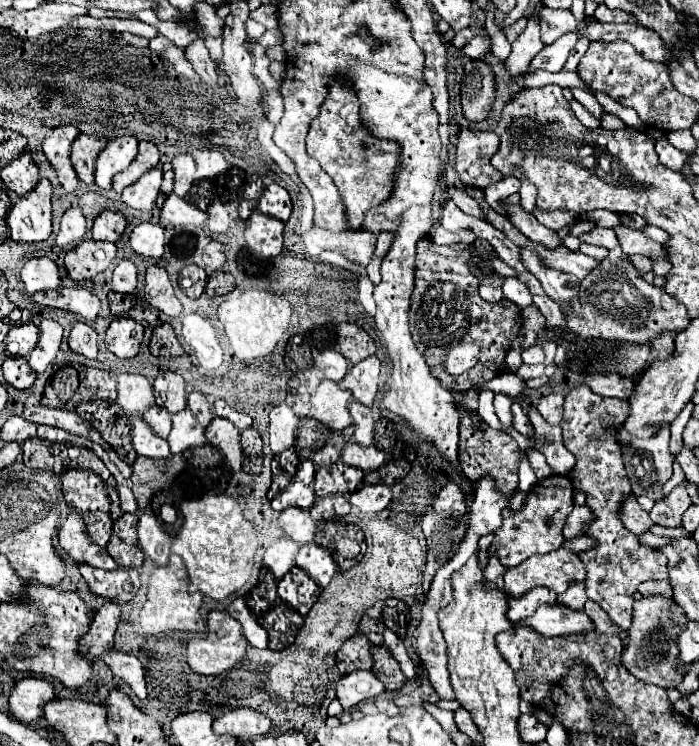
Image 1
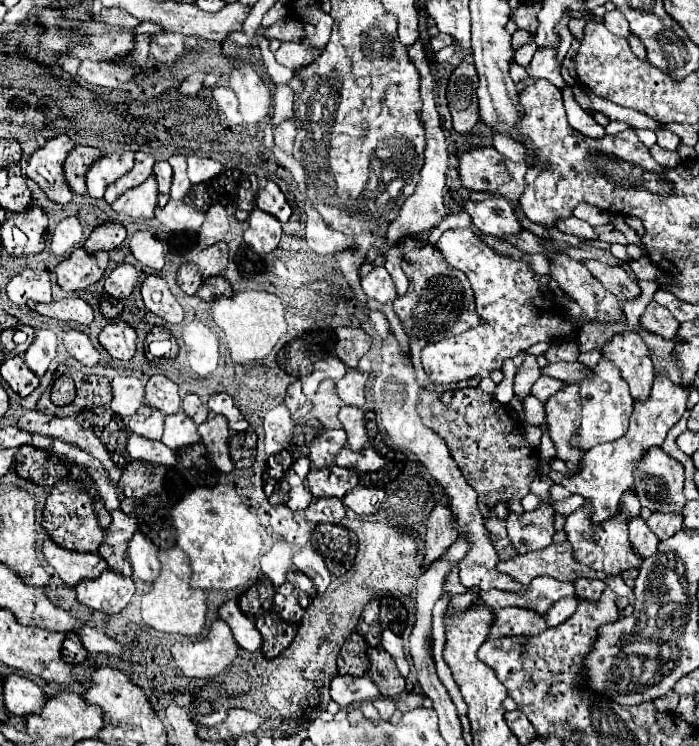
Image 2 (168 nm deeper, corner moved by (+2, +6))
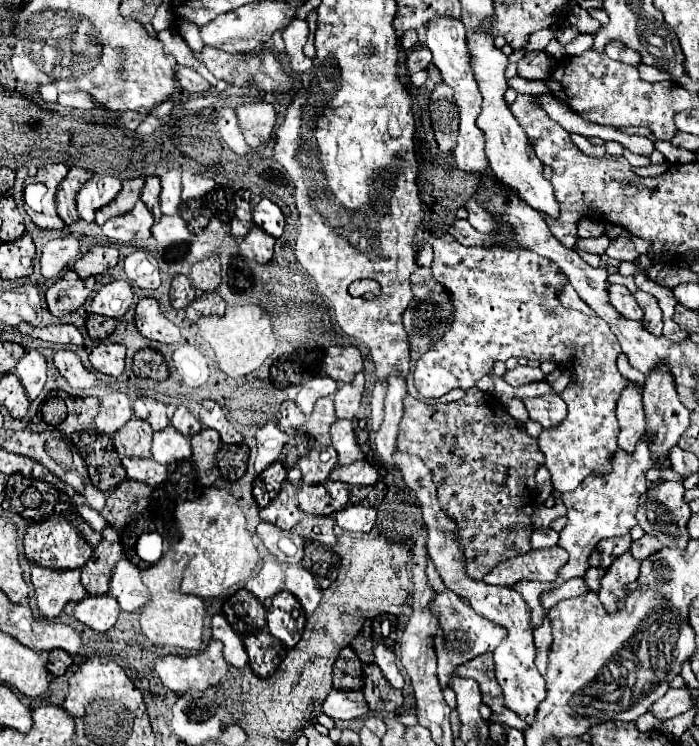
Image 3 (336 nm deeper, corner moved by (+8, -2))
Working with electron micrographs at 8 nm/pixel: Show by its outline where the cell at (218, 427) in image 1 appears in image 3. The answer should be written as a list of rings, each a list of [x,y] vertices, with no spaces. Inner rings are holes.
[[[202,429],[190,439],[192,439],[192,461],[198,467],[198,477],[204,487],[210,487],[218,479],[218,471],[210,471],[216,467],[216,453],[220,449],[218,431]]]

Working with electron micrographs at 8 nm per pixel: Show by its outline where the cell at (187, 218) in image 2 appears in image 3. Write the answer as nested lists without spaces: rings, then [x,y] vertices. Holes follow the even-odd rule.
[[[162,215],[162,219],[152,225],[152,237],[166,247],[192,241],[192,233],[188,231],[180,215],[172,215],[172,217]]]

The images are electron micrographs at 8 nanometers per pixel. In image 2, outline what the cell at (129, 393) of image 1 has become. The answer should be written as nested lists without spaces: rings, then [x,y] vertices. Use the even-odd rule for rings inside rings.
[[[118,375],[112,379],[112,393],[114,399],[110,401],[110,409],[128,419],[134,411],[144,403],[144,385],[134,375]]]

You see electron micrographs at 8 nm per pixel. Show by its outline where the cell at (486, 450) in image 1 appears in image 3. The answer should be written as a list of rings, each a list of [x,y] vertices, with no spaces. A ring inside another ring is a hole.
[[[472,387],[460,401],[438,405],[438,403],[422,403],[408,395],[404,399],[404,417],[400,421],[400,433],[396,441],[396,449],[400,453],[420,457],[432,473],[432,481],[436,485],[440,507],[454,519],[460,539],[466,575],[474,581],[480,581],[488,571],[492,571],[498,563],[528,553],[532,527],[530,497],[536,491],[536,471],[544,465],[544,455],[538,447],[538,439],[532,439],[524,423],[516,421],[504,407],[494,399],[494,395]]]

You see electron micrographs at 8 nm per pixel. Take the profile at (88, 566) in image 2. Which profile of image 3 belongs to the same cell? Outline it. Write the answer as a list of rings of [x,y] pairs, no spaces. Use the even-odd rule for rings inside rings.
[[[32,565],[32,585],[38,613],[42,619],[54,619],[70,601],[82,601],[86,591],[80,585],[80,569],[74,571],[46,571]]]

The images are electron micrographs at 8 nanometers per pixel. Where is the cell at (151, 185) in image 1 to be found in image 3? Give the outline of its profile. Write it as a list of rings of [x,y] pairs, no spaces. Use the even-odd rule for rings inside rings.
[[[138,201],[130,213],[120,215],[118,219],[110,219],[110,223],[102,227],[102,231],[116,243],[132,243],[138,239],[148,239],[152,223],[154,223],[152,213],[146,209],[142,201]]]

